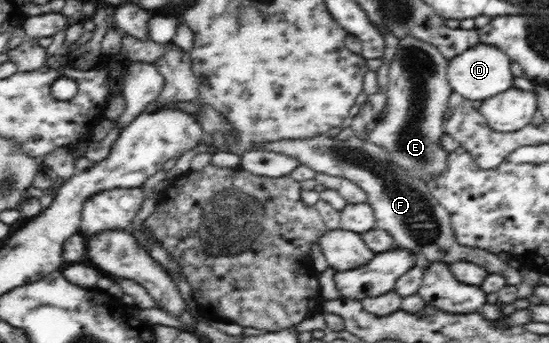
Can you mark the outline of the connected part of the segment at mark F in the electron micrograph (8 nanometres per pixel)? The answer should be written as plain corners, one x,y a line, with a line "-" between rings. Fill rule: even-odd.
319,133
311,139
281,139
259,143
257,150
276,151
289,155
313,171
335,177
343,177
356,183
365,193
376,217
376,227
386,231
395,241
395,246
410,249
415,254
425,255
429,261
469,261
505,277
509,285
521,283
522,278
515,269
499,259
498,254
477,247
462,246
455,239
449,212
429,191
427,182
415,179
414,175
401,169
389,159
384,147
375,145
369,139
352,136
342,141
338,137
328,138

